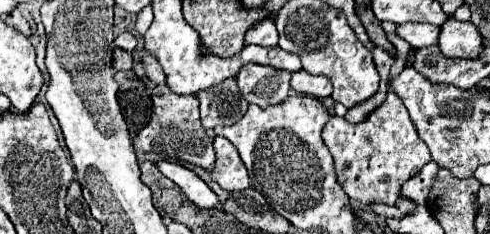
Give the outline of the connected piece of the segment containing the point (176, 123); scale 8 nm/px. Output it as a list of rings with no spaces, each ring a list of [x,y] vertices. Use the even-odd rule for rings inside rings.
[[[155,85],[153,89],[153,115],[151,121],[137,133],[133,145],[139,153],[155,151],[167,161],[199,165],[207,171],[213,169],[215,151],[213,139],[205,133],[199,123],[199,99],[195,95],[177,95],[167,85]]]

